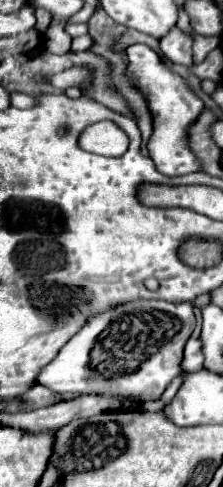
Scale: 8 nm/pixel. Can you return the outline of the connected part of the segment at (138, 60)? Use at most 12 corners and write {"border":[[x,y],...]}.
{"border":[[148,45],[128,71],[148,97],[150,159],[164,175],[200,171],[186,127],[204,109]]}

